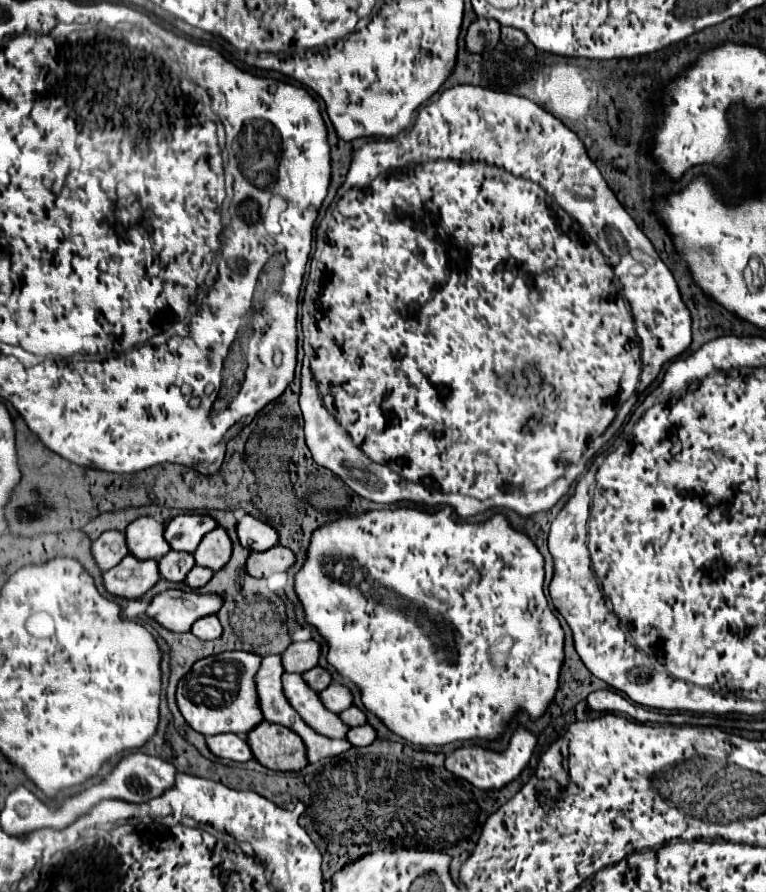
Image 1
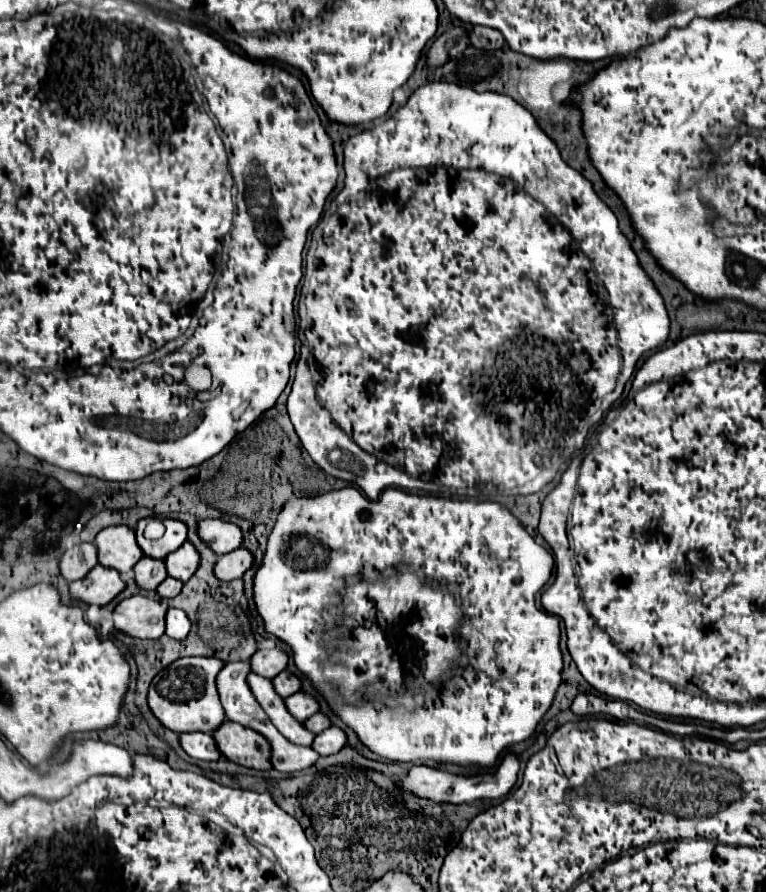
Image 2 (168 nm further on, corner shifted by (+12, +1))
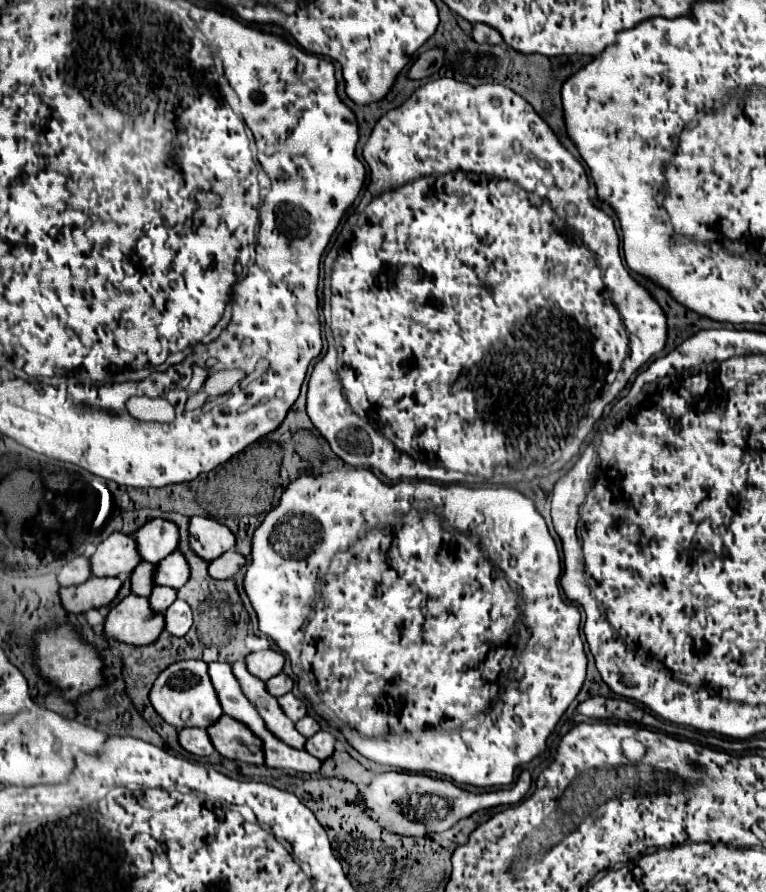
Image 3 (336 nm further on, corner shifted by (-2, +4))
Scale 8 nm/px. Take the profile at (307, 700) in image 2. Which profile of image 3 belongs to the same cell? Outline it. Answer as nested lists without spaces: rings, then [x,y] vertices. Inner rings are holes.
[[[294,693],[280,695],[280,697],[278,697],[278,705],[280,705],[280,709],[284,711],[284,715],[286,715],[288,719],[292,719],[292,721],[298,721],[300,717],[306,715],[306,705],[304,705],[298,697],[294,697]]]

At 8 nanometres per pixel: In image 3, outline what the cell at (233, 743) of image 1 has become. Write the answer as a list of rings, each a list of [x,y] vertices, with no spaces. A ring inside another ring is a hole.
[[[196,727],[180,729],[178,731],[178,743],[188,753],[194,753],[194,755],[200,755],[200,757],[208,757],[208,755],[214,753],[214,747],[212,747],[212,743],[208,739],[206,729],[196,729]]]

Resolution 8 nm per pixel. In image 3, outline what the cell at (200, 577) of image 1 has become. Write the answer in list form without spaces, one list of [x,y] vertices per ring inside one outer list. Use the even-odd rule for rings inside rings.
[[[154,587],[152,595],[150,595],[150,609],[154,613],[164,613],[176,599],[176,591],[168,589],[168,587]]]

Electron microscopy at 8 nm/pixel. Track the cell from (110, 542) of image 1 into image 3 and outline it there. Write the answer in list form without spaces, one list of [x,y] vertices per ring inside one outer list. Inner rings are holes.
[[[80,555],[64,563],[64,567],[58,573],[58,583],[60,587],[70,587],[70,585],[80,585],[90,577],[92,573],[88,573],[88,557]]]

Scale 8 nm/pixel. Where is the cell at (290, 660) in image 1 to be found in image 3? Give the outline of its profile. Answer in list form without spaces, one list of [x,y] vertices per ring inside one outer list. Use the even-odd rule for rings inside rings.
[[[266,649],[266,651],[258,651],[258,653],[250,653],[244,657],[244,663],[246,663],[246,669],[262,679],[262,681],[268,681],[270,677],[278,675],[284,667],[284,655],[278,653],[278,651],[272,651],[272,649]]]

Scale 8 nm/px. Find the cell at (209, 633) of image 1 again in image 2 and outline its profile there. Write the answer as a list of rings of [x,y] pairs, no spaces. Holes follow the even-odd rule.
[[[168,608],[168,614],[166,614],[166,634],[170,638],[174,638],[174,640],[186,640],[190,630],[192,630],[192,622],[186,616],[186,612],[178,610],[178,608]]]

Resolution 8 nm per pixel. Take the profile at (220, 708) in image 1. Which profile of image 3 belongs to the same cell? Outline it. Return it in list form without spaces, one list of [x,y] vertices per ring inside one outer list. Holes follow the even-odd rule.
[[[178,661],[164,669],[150,689],[150,703],[156,713],[176,729],[184,727],[208,727],[216,717],[222,715],[220,701],[216,701],[216,691],[212,689],[212,681],[206,671],[204,661]]]

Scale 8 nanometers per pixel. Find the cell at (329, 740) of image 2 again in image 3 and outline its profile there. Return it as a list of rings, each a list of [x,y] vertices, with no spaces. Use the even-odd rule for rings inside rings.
[[[318,731],[316,735],[312,735],[312,737],[306,739],[304,749],[306,749],[308,753],[312,753],[314,757],[318,757],[320,761],[324,761],[324,759],[328,759],[328,757],[332,755],[332,751],[334,751],[334,737],[332,737],[332,733],[328,733],[328,731]]]

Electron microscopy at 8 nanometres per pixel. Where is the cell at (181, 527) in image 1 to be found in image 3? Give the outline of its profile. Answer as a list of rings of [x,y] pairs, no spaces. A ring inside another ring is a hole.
[[[152,519],[134,533],[134,539],[136,539],[136,549],[140,553],[140,559],[158,565],[164,557],[176,551],[178,529],[170,521]]]

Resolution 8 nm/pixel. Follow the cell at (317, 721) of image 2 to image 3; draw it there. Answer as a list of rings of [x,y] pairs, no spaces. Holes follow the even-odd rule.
[[[302,717],[300,721],[296,721],[294,727],[296,727],[298,733],[304,735],[304,737],[312,737],[316,731],[320,731],[320,725],[318,725],[316,719],[312,719],[312,717]]]

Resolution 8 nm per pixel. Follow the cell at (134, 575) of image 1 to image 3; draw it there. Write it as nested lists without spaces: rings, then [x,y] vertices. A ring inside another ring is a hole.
[[[90,577],[82,585],[60,589],[60,601],[68,613],[86,613],[88,609],[106,607],[118,595],[120,585],[118,577]]]

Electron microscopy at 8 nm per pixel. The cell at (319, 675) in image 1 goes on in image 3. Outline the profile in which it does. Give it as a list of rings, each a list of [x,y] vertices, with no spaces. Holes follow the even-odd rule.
[[[278,673],[276,677],[272,677],[272,679],[266,681],[266,689],[268,689],[268,693],[274,695],[274,697],[280,697],[280,695],[288,693],[288,691],[292,689],[292,685],[294,685],[292,677],[288,677],[288,675],[284,675],[284,673]]]

